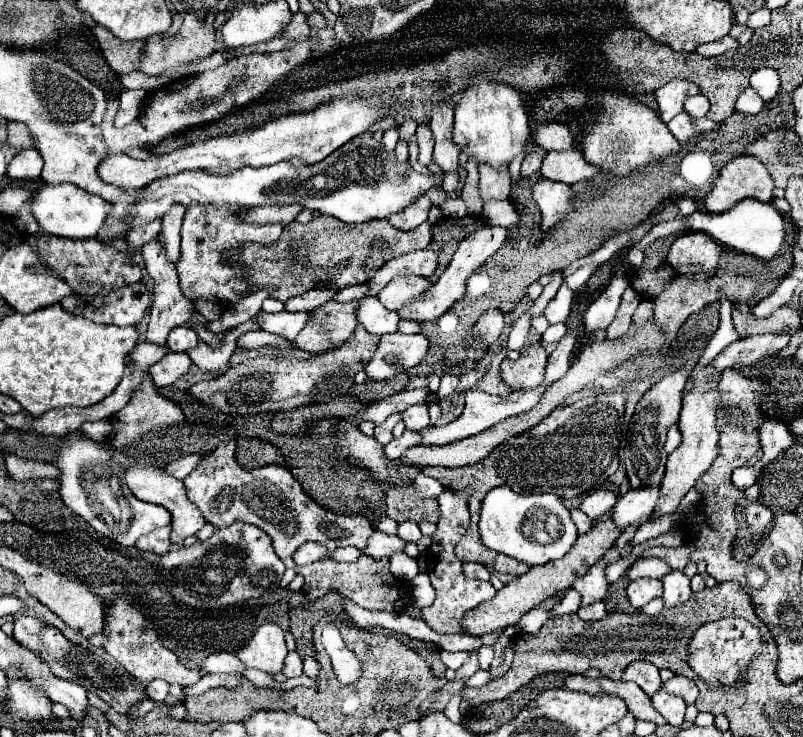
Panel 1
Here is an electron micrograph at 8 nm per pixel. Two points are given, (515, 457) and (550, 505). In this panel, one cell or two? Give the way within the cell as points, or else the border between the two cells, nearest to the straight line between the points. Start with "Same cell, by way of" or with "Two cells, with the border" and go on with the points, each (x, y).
Two cells, with the border (480, 520), (484, 496), (486, 496), (488, 490), (498, 486), (508, 486), (514, 492), (525, 495), (552, 493), (564, 500)

